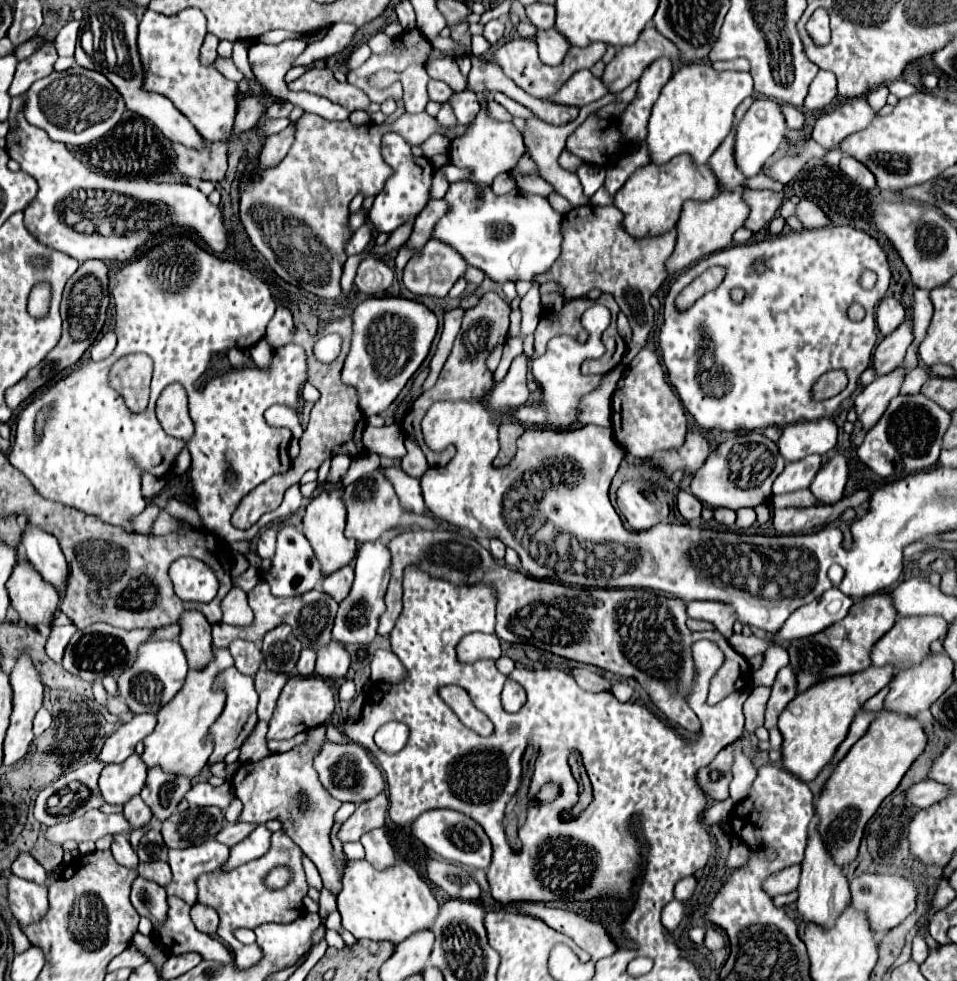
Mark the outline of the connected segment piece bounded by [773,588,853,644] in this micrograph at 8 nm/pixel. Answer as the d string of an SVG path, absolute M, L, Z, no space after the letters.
M831 588L821 598L795 610L783 628L773 636L773 640L779 644L789 644L791 640L813 636L829 628L833 622L843 620L851 604L853 600L849 596L845 596L839 588Z

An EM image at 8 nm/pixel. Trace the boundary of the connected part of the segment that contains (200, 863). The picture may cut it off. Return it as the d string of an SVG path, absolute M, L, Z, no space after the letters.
M217 840L183 849L168 850L168 864L173 870L173 882L167 886L169 896L179 896L187 904L197 902L197 876L223 866L229 858L229 848Z

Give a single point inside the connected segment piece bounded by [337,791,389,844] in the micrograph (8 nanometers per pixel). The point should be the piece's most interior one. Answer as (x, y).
(369, 815)

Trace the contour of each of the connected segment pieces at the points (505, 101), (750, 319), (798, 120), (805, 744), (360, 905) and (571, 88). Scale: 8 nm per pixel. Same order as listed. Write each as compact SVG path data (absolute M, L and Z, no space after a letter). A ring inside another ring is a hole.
M495 92L493 100L495 100L495 102L501 102L501 106L503 106L509 114L513 114L513 116L521 116L521 118L531 118L531 116L533 116L533 114L529 114L529 112L525 110L525 106L521 106L519 102L511 100L509 96L505 96L505 94L501 94L501 92Z
M827 226L817 230L791 232L751 246L731 246L727 250L701 258L697 264L689 266L677 276L669 288L669 294L665 296L665 322L661 326L659 346L663 362L667 366L669 382L675 386L687 412L705 430L751 432L767 426L783 428L799 420L817 420L827 414L835 414L839 404L855 392L859 374L871 362L871 354L877 344L875 308L883 300L889 282L891 270L887 264L887 254L881 250L875 238L851 226ZM755 262L763 262L765 270L757 272L753 268ZM709 266L721 266L725 270L723 282L713 292L703 294L685 312L677 312L677 294ZM863 270L873 270L877 274L877 284L871 290L865 290L859 284ZM733 288L745 290L743 302L737 304L731 300ZM855 302L861 304L867 312L861 322L851 322L847 316L847 308ZM837 368L847 372L847 388L831 400L815 402L809 394L811 386L821 374Z
M781 104L781 112L783 112L783 116L785 116L785 124L787 124L787 128L795 128L795 130L799 130L799 128L803 128L803 112L799 110L799 108L795 108L795 106L789 106L789 104Z
M871 666L863 672L851 676L839 676L823 680L811 686L807 692L797 694L795 700L783 710L779 716L779 732L783 736L781 744L781 764L789 774L797 776L799 780L811 784L819 772L833 760L839 744L845 740L849 726L855 714L863 708L863 704L875 696L881 688L891 682L893 668L891 666Z
M353 860L343 876L343 890L337 896L337 910L343 918L343 928L347 928L357 940L389 940L397 946L411 934L431 928L439 912L439 902L427 882L423 882L405 862L379 872L367 860Z
M579 70L559 88L557 96L553 96L553 102L581 108L585 104L591 104L603 98L605 94L607 94L607 88L605 84L601 84L599 78L595 78L589 70Z

